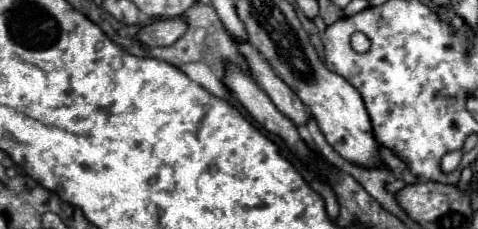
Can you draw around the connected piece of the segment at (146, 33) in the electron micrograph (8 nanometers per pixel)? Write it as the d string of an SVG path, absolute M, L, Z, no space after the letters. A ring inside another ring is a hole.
M184 19L156 21L152 25L140 27L140 31L136 33L136 41L150 47L164 47L164 45L172 45L180 35L184 35L184 31L186 31Z

